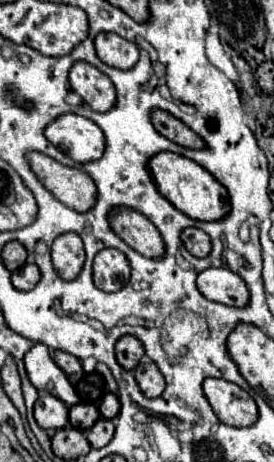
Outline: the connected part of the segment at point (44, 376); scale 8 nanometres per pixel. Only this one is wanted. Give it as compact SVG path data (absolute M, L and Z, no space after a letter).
M34 344L28 354L24 356L24 366L30 382L36 386L36 390L46 390L52 396L60 398L66 406L78 404L76 390L64 376L64 370L52 360L50 350L46 344Z

